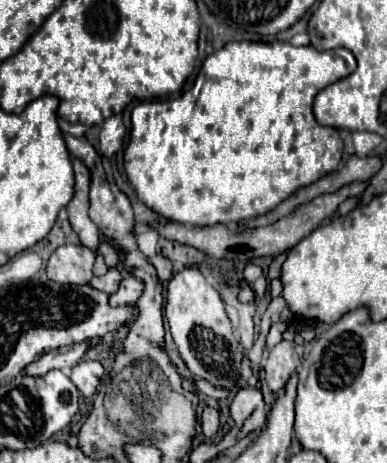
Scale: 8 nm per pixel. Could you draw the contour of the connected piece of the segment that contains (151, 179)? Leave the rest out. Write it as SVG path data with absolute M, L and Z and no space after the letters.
M306 32L292 36L290 44L228 42L204 60L194 85L182 96L134 106L130 142L124 150L124 170L138 200L162 218L180 224L238 224L266 214L298 188L334 172L342 158L342 140L336 128L316 122L312 102L324 86L354 72L356 60L346 48L320 52L306 46L308 42Z

